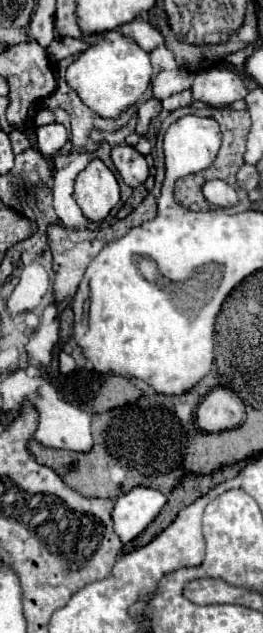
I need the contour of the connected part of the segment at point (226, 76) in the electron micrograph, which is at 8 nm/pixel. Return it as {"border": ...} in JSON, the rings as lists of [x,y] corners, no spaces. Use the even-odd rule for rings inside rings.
{"border":[[[209,69],[195,75],[191,91],[195,101],[203,101],[213,107],[225,107],[237,99],[243,99],[247,85],[231,69]]]}

